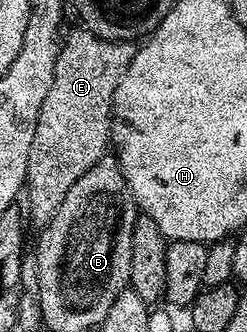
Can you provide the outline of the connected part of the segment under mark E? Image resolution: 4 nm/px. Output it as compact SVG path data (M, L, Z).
M76 29L64 36L63 42L57 53L55 61L55 69L53 70L53 80L51 81L51 89L47 89L47 97L43 97L43 105L39 109L39 121L35 125L35 141L31 141L31 153L29 154L29 178L27 180L27 195L29 191L29 211L27 207L27 215L31 220L33 218L34 228L40 229L46 227L51 221L51 217L55 217L55 213L59 209L59 205L63 205L63 197L67 197L71 185L75 185L75 181L79 181L79 177L83 177L83 173L87 173L87 169L91 169L96 163L106 158L107 152L111 147L111 132L113 129L113 98L115 97L115 89L119 85L119 81L123 77L123 73L131 65L133 60L133 52L135 50L132 42L116 43L115 41L107 41L103 37L99 37L95 33L84 29Z

